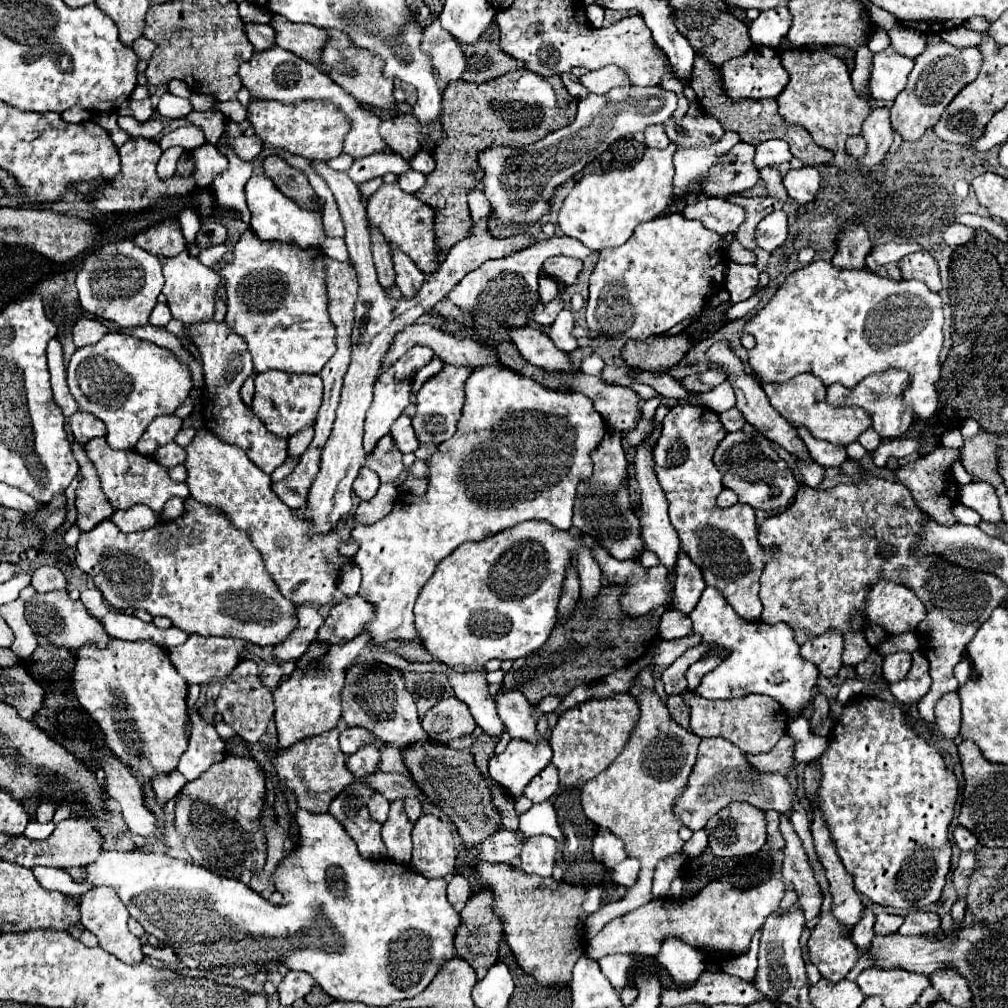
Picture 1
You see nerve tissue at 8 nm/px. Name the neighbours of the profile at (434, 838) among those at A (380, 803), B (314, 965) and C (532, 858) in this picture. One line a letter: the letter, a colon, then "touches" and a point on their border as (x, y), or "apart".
A: apart
B: touches (423, 875)
C: apart

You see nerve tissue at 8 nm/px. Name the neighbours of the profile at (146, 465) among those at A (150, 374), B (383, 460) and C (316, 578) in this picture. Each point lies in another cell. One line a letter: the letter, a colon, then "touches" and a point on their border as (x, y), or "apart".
A: touches (116, 448)
B: apart
C: touches (187, 488)

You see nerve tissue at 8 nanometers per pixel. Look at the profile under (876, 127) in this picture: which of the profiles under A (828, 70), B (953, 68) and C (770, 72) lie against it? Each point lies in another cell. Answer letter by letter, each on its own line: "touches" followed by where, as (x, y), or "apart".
A: touches (864, 121)
B: touches (889, 119)
C: apart

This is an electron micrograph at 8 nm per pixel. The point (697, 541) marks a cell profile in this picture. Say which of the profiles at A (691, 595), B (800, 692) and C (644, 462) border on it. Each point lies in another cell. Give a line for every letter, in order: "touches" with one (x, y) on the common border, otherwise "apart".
A: touches (695, 564)
B: touches (730, 604)
C: touches (666, 499)

